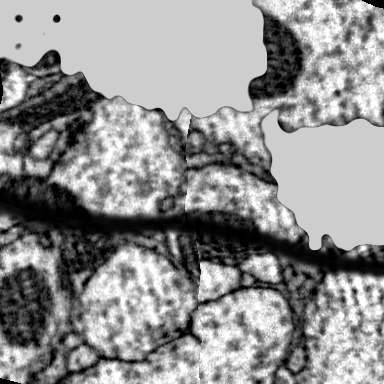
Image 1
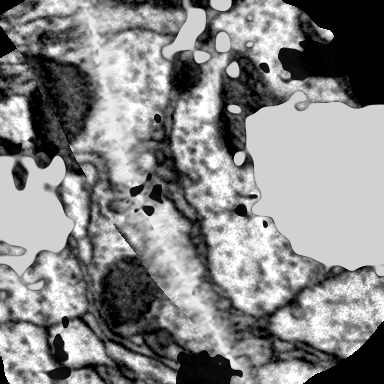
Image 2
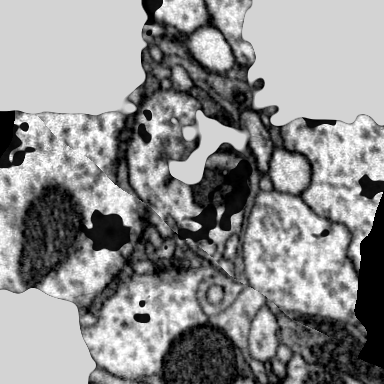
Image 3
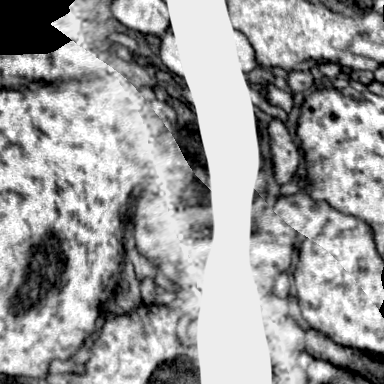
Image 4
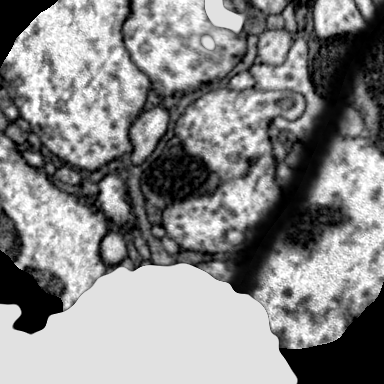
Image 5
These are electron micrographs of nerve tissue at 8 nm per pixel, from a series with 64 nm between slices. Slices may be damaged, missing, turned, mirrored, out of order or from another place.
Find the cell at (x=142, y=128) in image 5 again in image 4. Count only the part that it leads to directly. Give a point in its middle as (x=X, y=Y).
(x=286, y=153)

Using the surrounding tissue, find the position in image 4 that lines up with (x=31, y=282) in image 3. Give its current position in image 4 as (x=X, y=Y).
(x=17, y=320)

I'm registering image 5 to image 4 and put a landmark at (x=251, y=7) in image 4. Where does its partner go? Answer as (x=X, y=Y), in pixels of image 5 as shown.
(x=70, y=270)

